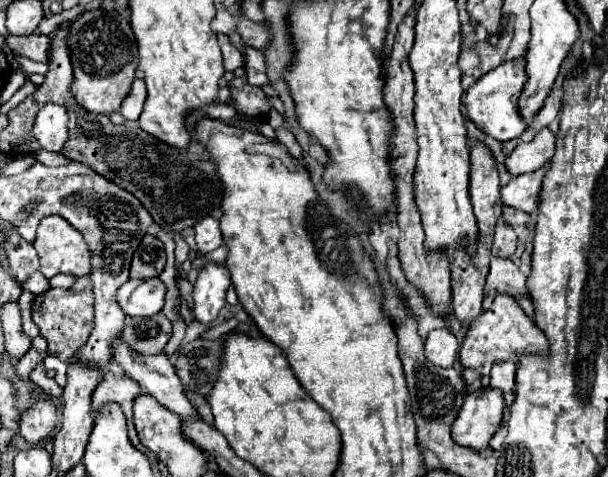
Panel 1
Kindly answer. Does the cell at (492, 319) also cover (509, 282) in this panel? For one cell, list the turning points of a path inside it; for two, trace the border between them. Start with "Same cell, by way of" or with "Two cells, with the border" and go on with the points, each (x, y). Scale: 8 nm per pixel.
Two cells, with the border (483, 311), (488, 311), (492, 303), (494, 303), (496, 295), (506, 294), (516, 300), (516, 303), (524, 310), (528, 317), (533, 318)

